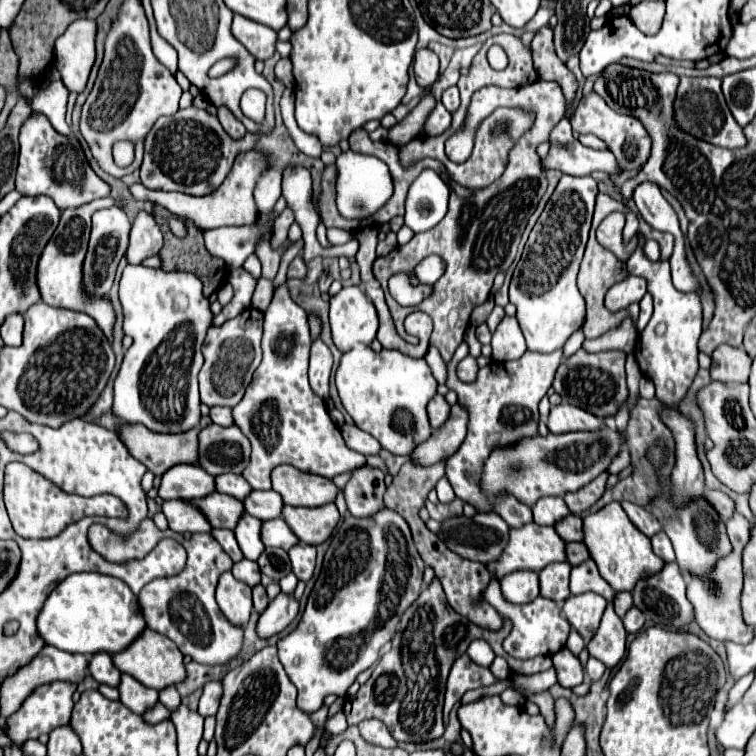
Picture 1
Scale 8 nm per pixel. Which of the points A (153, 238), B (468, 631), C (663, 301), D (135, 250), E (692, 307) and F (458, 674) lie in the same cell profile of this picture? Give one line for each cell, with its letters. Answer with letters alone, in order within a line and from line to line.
A D
B
C E
F

